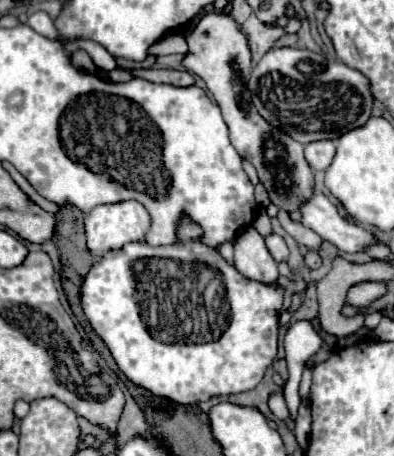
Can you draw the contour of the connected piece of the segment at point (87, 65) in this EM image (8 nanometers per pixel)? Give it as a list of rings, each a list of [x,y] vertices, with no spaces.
[[[77,50],[77,52],[71,56],[71,60],[73,60],[73,64],[75,64],[77,68],[81,68],[81,70],[85,70],[85,72],[95,74],[95,64],[93,64],[93,60],[87,56],[87,52]]]

